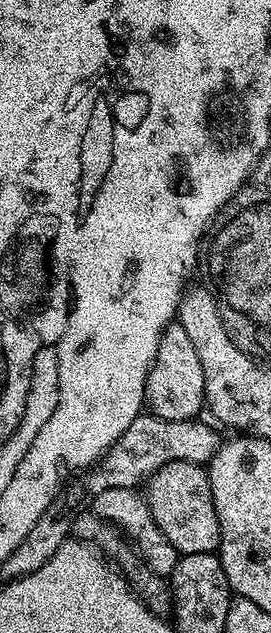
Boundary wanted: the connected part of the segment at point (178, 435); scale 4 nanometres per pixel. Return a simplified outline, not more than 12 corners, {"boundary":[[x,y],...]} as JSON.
{"boundary":[[139,415],[130,433],[141,486],[173,461],[205,466],[220,436],[202,419]]}

